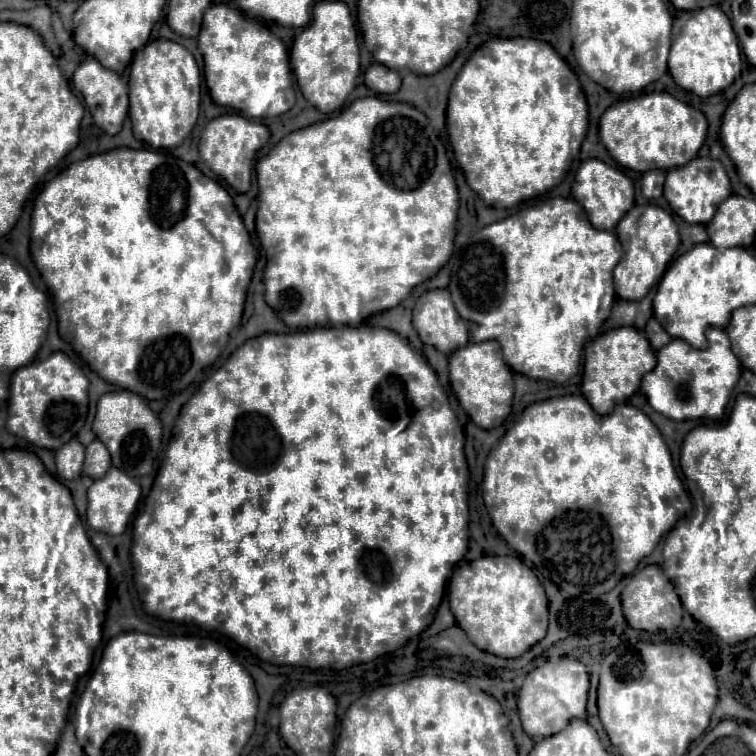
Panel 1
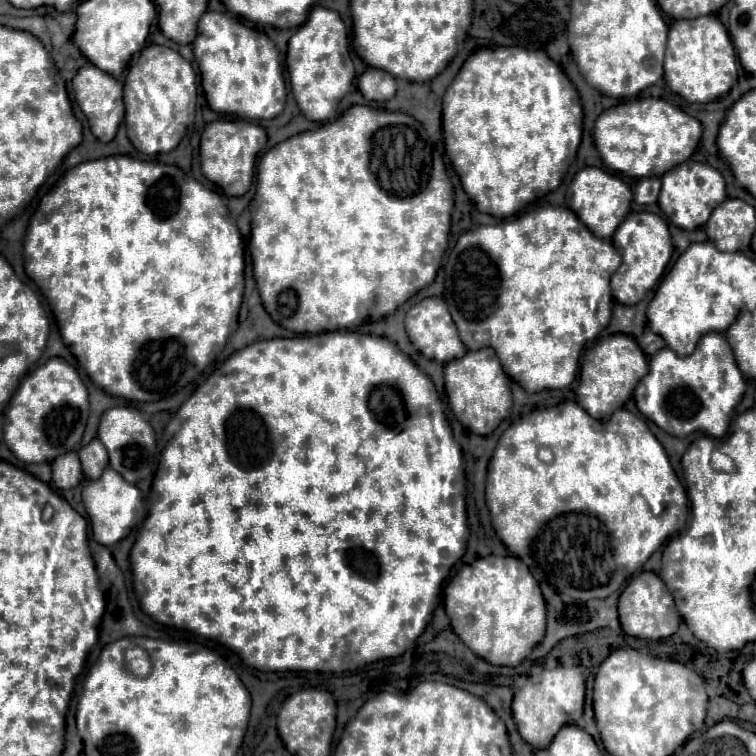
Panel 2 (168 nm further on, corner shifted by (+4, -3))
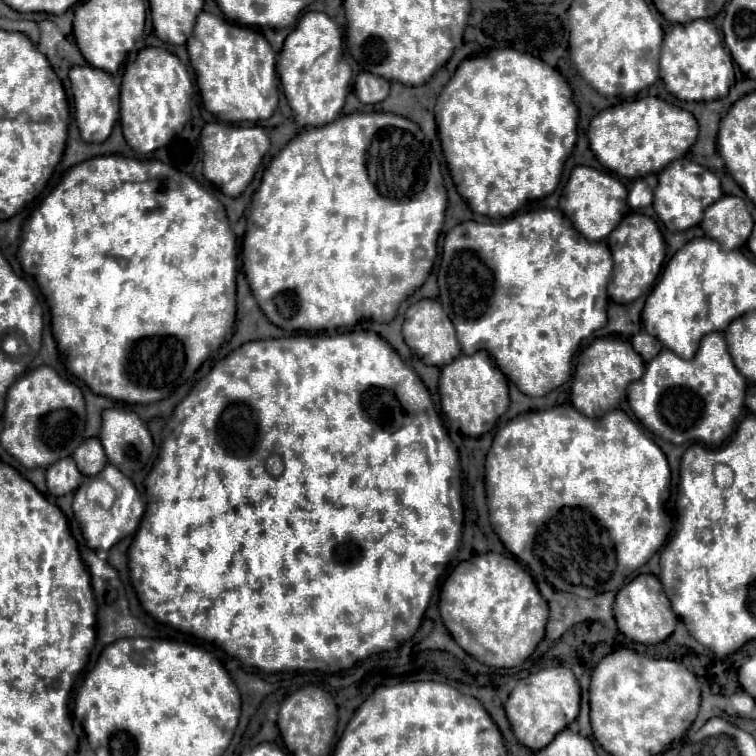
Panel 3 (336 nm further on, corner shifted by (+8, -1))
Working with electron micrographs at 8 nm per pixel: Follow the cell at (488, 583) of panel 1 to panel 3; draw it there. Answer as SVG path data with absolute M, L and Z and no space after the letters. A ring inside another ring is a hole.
M486 552L460 562L446 578L440 594L440 616L458 646L478 662L492 668L514 668L544 638L548 604L516 558Z

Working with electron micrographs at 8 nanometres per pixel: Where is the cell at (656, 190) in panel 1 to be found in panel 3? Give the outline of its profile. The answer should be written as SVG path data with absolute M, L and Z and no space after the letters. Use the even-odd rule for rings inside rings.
M654 174L636 180L634 186L628 192L628 206L630 208L646 208L646 206L650 206L656 182L658 182L658 178Z

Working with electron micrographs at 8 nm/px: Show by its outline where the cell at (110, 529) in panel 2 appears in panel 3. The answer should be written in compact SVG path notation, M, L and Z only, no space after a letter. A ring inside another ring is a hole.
M106 464L100 474L87 478L76 490L72 512L80 524L86 546L92 550L110 550L118 540L134 534L145 513L145 504L132 480L124 476L116 466Z

